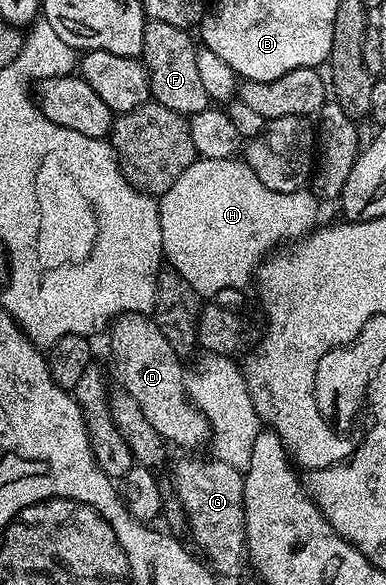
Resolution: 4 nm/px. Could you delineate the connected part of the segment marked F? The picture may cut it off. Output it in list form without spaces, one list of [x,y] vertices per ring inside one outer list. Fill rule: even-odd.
[[[147,21],[144,28],[144,48],[140,55],[140,61],[150,77],[151,99],[183,116],[204,112],[211,105],[208,92],[204,92],[204,83],[200,80],[200,71],[196,64],[199,47],[196,42],[194,46],[190,34],[189,29],[180,26]]]

